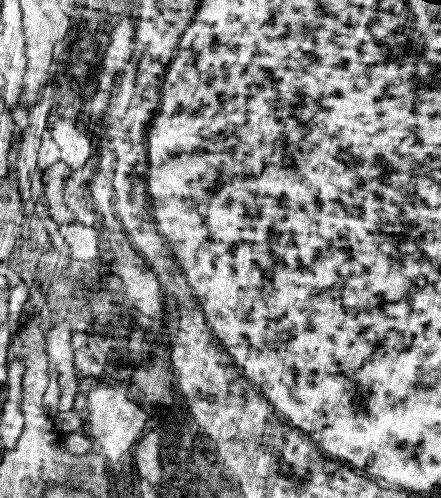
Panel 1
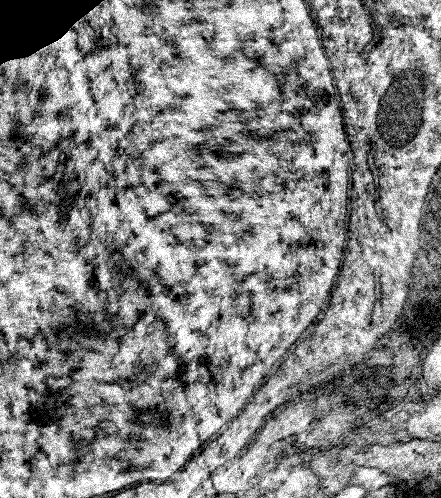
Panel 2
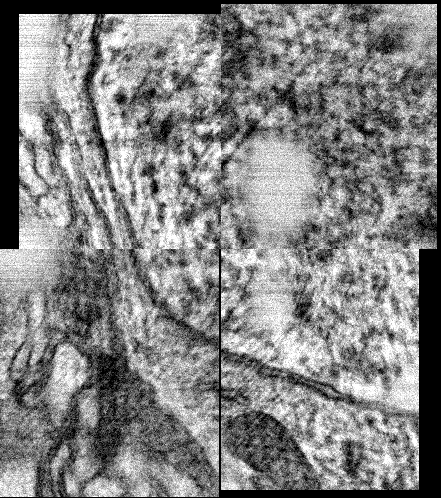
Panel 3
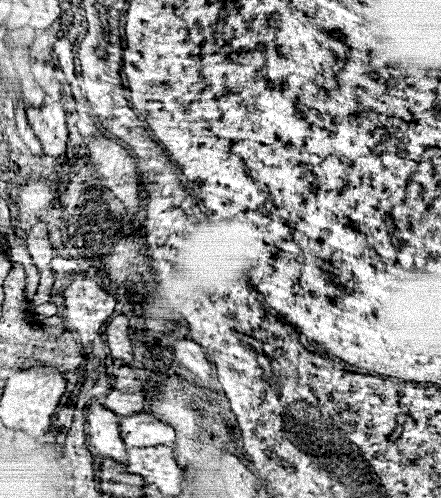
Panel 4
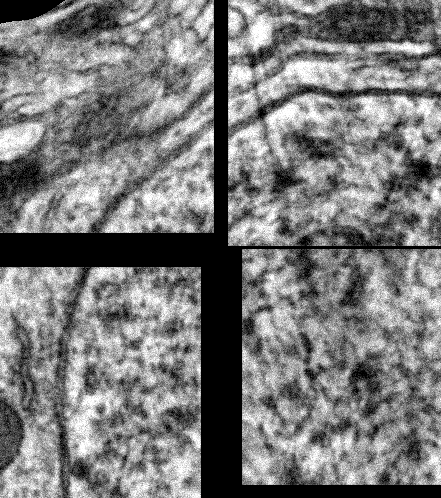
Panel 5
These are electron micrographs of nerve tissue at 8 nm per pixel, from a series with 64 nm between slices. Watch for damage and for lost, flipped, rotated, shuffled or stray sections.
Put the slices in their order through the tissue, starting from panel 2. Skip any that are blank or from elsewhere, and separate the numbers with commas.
2, 5, 3, 1, 4

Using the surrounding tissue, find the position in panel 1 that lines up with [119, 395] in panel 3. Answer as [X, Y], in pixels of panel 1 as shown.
[180, 450]

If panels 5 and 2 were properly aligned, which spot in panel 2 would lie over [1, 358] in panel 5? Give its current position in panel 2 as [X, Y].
[394, 186]

